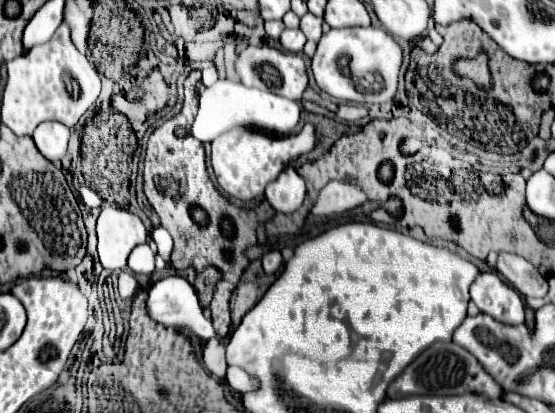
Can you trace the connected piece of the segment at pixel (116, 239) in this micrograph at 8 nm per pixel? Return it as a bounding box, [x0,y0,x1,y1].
[98,205,148,269]

